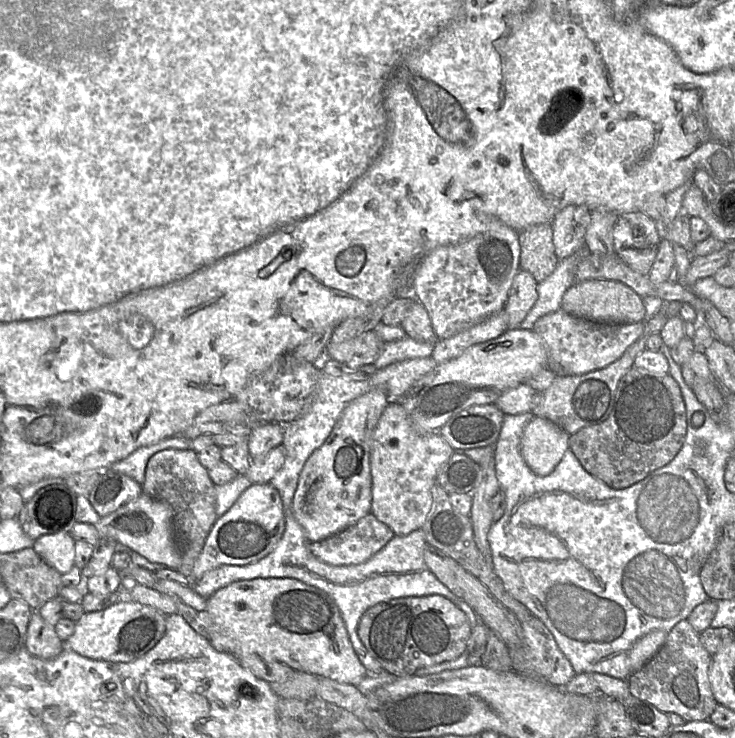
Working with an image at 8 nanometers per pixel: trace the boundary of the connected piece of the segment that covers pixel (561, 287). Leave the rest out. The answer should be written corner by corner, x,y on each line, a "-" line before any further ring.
585,242
571,256
558,259
552,274
537,284
537,300
520,324
521,329
533,330
539,318
560,309
564,293
577,283
576,270
579,262
589,255
590,250

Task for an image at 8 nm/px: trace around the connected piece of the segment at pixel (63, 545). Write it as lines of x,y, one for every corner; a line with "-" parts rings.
70,532
42,535
34,541
33,548
60,574
65,574
75,565
75,539

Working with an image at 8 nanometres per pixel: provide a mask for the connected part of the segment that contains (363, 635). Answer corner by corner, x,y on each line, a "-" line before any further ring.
442,595
402,597
381,602
365,611
358,635
384,671
396,677
458,658
467,649
472,627
466,614

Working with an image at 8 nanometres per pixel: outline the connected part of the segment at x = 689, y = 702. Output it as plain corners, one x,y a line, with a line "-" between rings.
682,620
667,633
658,652
628,678
630,694
664,713
677,713
686,721
709,720
718,704
708,675
711,656
700,641
700,633

